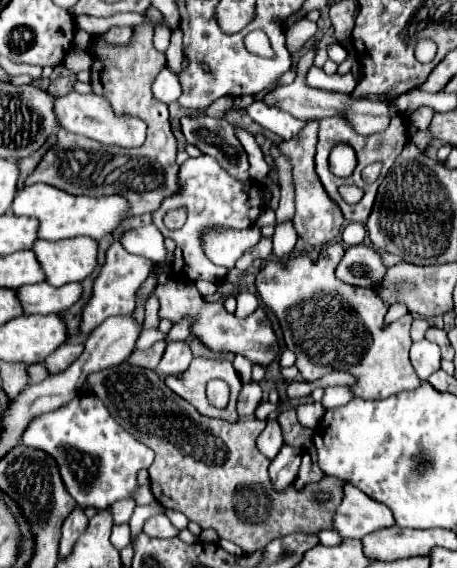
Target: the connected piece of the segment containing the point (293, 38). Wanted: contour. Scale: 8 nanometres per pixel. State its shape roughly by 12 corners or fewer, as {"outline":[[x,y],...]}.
{"outline":[[302,18],[286,31],[296,54],[316,34],[316,22]]}

